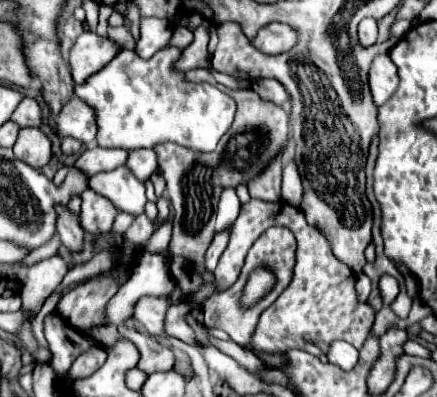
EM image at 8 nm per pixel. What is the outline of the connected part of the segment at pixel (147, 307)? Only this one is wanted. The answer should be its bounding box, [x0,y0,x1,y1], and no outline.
[134,296,168,336]

